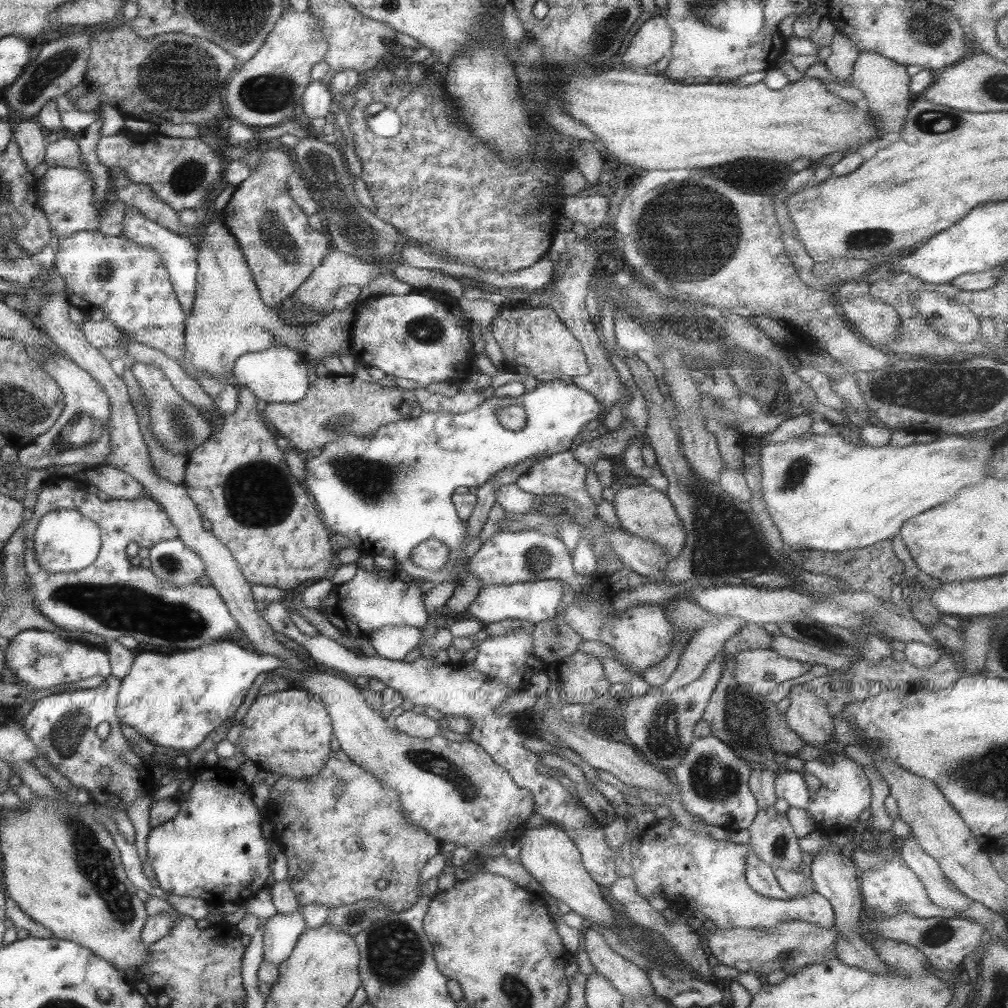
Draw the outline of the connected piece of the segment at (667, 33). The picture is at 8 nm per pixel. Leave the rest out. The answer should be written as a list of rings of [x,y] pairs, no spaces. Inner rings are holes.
[[[655,16],[639,23],[640,28],[631,38],[630,44],[623,52],[621,62],[625,66],[643,68],[654,64],[665,56],[672,43],[672,32],[666,23],[666,17]]]

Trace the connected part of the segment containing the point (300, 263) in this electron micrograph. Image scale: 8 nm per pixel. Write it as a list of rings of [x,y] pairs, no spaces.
[[[276,143],[262,150],[256,163],[256,168],[250,170],[245,180],[235,186],[235,190],[227,205],[222,209],[223,224],[235,238],[237,246],[243,253],[247,269],[252,274],[252,280],[257,287],[259,297],[264,305],[275,307],[295,292],[309,274],[319,266],[323,257],[331,250],[328,236],[307,226],[307,216],[293,203],[287,191],[288,177],[296,170],[292,154]]]

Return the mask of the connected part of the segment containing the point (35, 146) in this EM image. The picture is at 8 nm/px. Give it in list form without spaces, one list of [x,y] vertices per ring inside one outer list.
[[[34,119],[15,124],[12,127],[11,140],[18,147],[21,161],[27,173],[31,173],[38,164],[44,161],[48,138],[45,130]]]

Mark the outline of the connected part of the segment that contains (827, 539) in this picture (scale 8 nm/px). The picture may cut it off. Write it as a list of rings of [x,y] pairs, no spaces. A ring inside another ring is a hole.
[[[830,430],[825,434],[801,435],[787,439],[781,443],[763,444],[760,447],[760,481],[759,493],[761,494],[761,502],[767,510],[767,514],[771,517],[773,526],[777,528],[782,542],[785,542],[792,551],[797,550],[817,550],[827,553],[842,553],[846,550],[861,549],[867,546],[874,545],[876,542],[882,540],[890,540],[898,534],[899,527],[911,516],[929,510],[931,506],[937,506],[945,500],[949,500],[957,490],[961,490],[961,486],[973,484],[977,482],[983,474],[985,474],[985,464],[989,461],[991,455],[992,442],[985,441],[984,439],[969,438],[965,440],[963,436],[943,436],[943,438],[935,438],[937,442],[927,442],[923,444],[911,444],[909,446],[878,446],[869,447],[863,444],[851,445],[847,443],[838,432]]]

